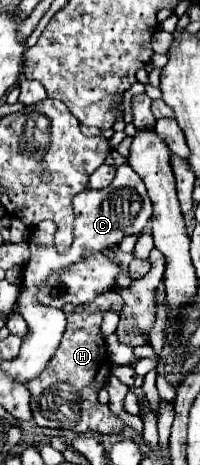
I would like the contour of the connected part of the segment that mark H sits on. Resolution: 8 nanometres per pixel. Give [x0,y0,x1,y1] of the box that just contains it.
[28,290,124,434]

